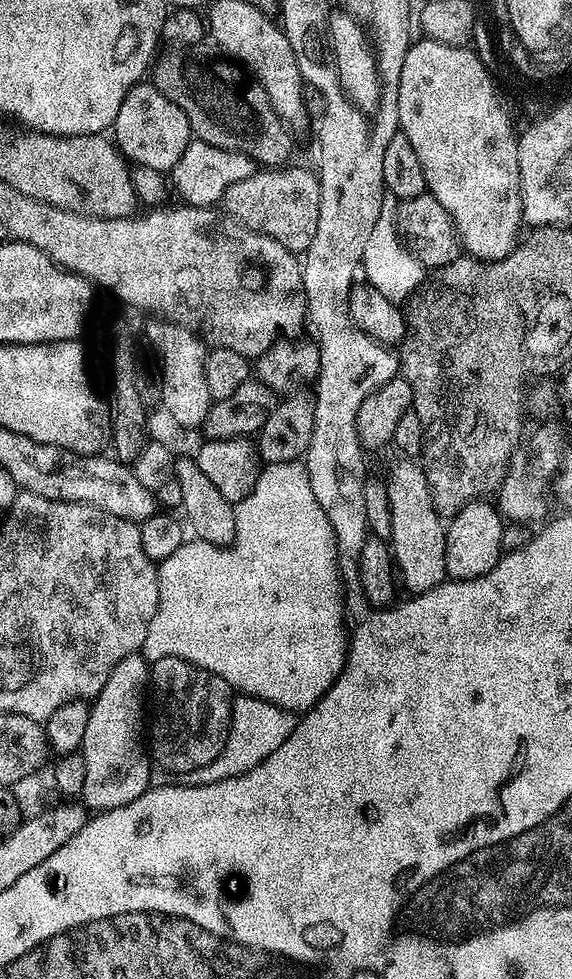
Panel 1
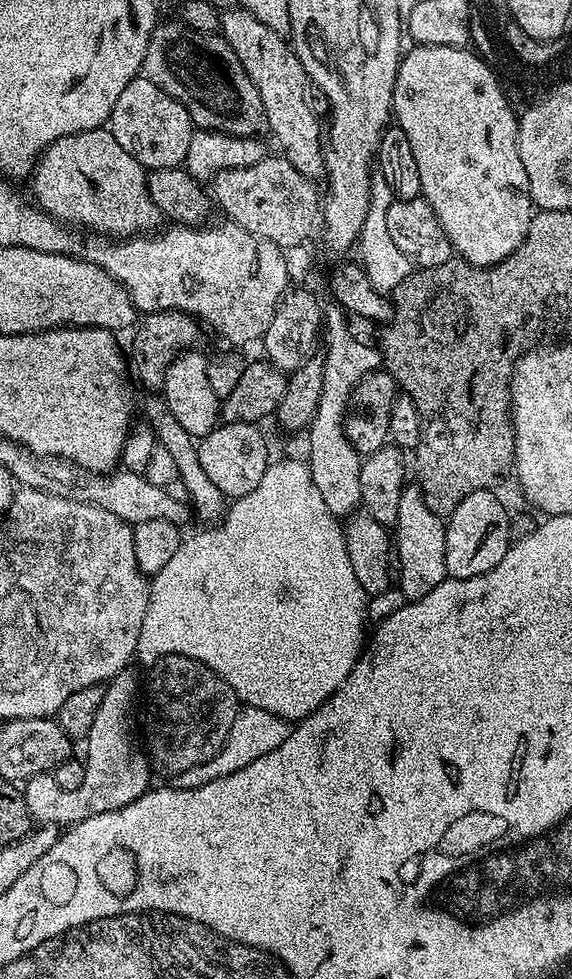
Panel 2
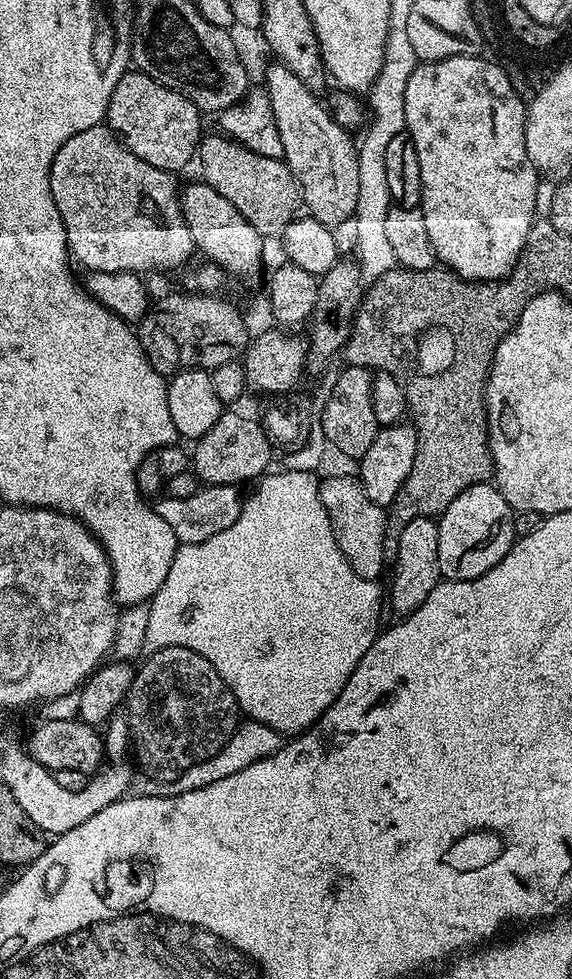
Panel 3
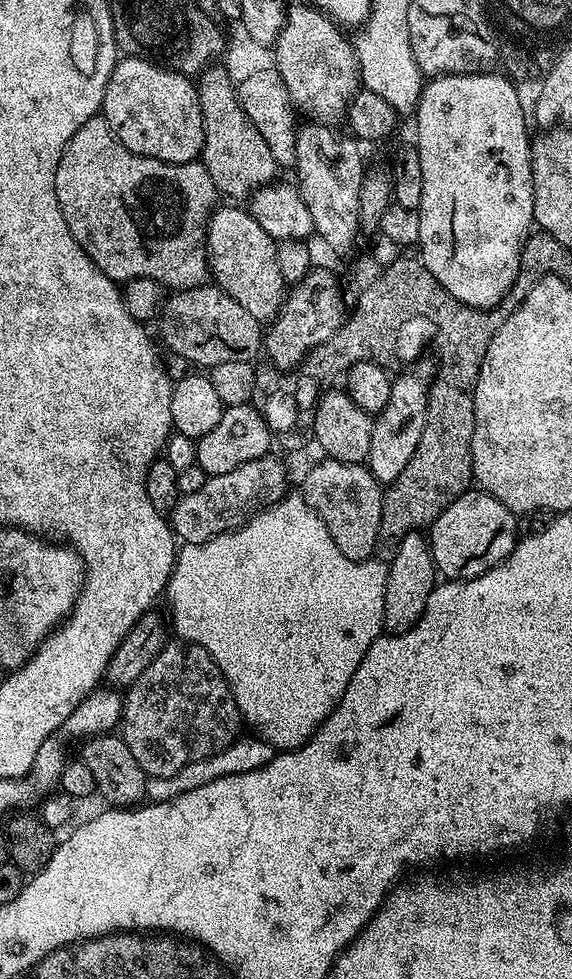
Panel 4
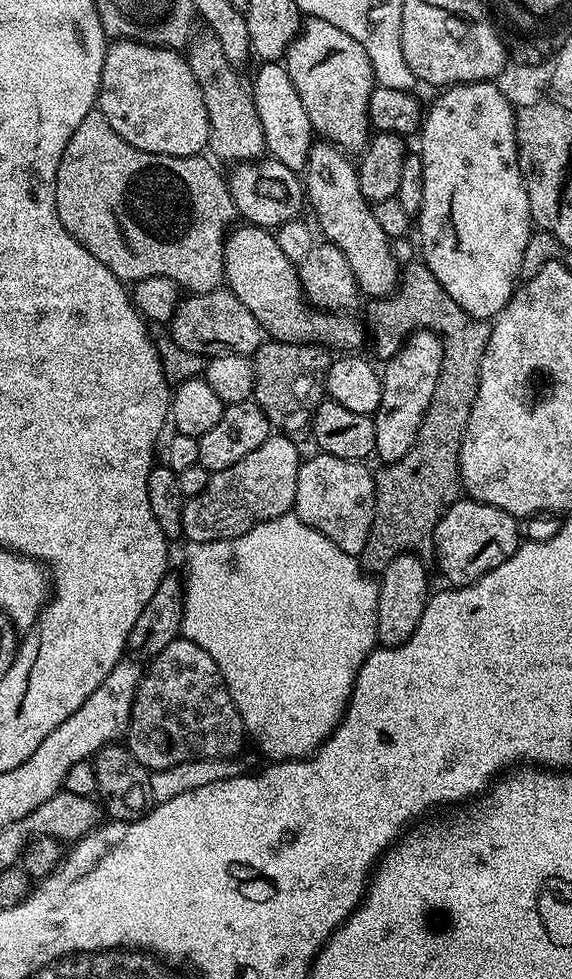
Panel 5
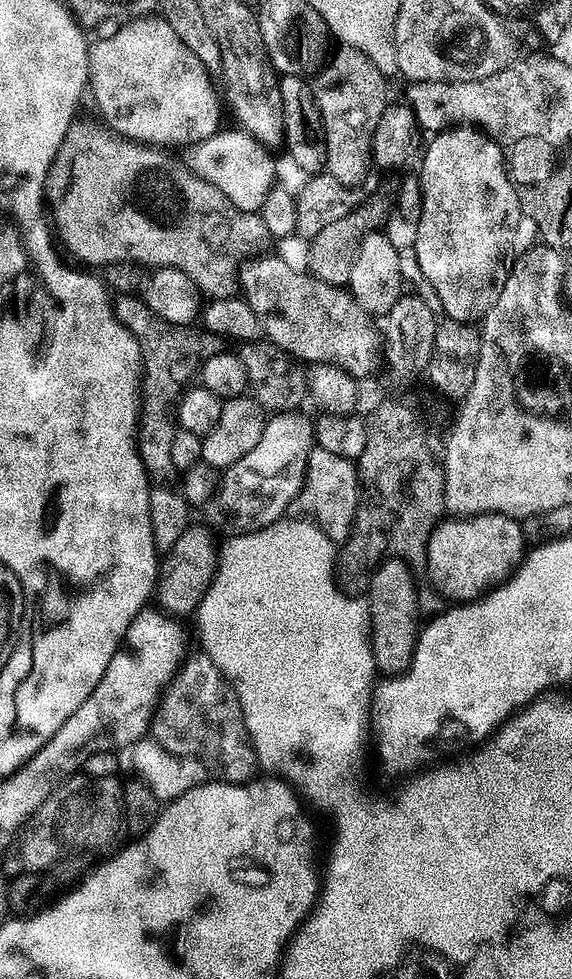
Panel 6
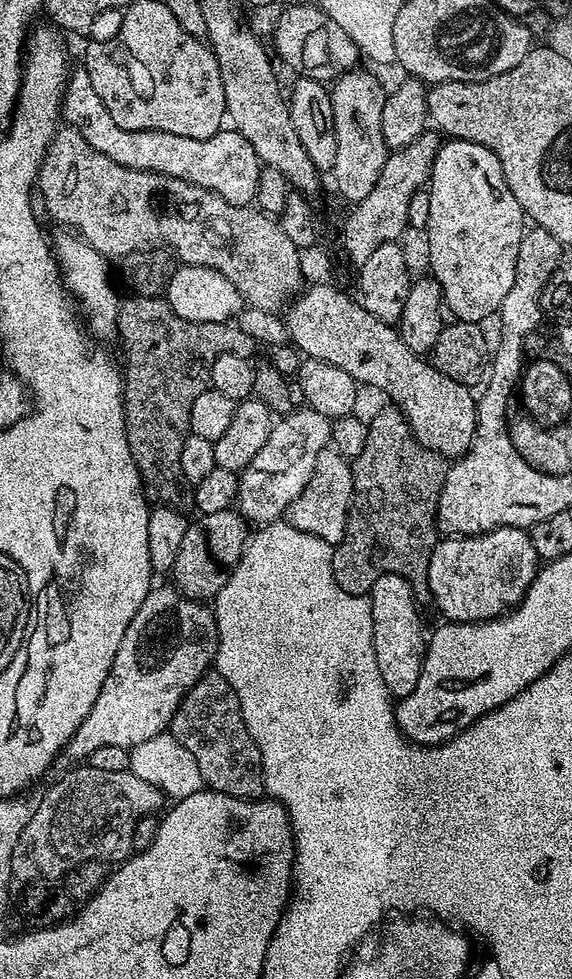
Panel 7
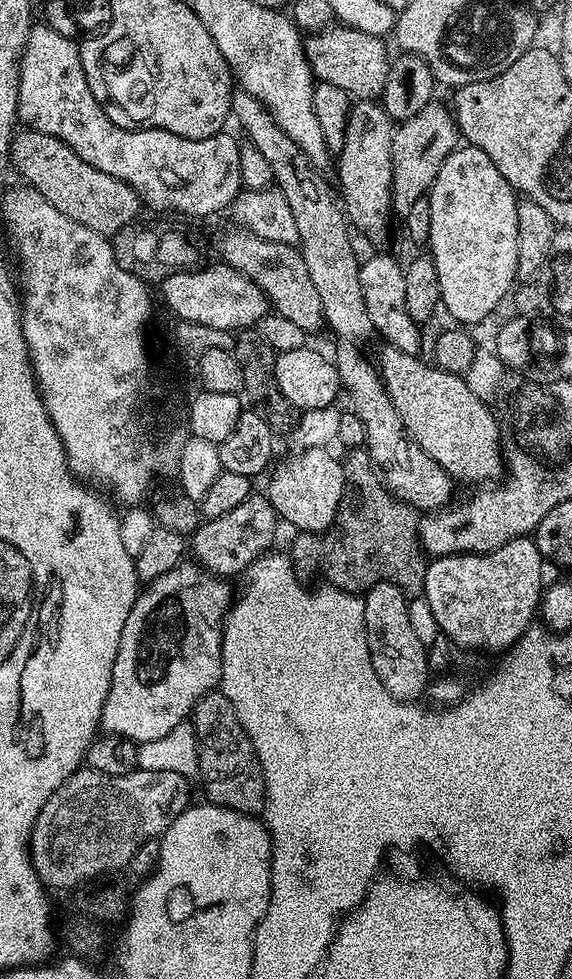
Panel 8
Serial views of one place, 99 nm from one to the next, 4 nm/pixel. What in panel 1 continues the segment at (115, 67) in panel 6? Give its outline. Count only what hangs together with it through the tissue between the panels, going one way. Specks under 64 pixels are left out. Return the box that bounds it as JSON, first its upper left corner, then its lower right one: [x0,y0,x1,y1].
[114,82,193,173]

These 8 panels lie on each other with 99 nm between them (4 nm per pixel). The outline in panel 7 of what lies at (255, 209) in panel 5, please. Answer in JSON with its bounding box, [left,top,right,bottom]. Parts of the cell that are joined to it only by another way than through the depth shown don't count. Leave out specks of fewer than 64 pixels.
[62,66,262,206]

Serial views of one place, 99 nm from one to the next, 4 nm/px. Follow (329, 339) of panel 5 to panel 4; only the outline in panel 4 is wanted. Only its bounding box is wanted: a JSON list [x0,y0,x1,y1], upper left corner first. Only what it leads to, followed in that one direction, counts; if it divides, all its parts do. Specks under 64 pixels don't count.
[208,207,286,322]

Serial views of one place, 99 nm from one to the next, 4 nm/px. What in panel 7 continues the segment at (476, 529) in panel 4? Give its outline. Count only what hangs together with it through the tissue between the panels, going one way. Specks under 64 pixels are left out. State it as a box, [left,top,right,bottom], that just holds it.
[428,528,537,624]

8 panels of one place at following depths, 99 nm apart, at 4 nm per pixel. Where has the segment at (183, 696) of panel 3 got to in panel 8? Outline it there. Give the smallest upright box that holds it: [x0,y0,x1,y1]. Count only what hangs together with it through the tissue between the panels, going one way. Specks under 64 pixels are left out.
[190,690,266,817]

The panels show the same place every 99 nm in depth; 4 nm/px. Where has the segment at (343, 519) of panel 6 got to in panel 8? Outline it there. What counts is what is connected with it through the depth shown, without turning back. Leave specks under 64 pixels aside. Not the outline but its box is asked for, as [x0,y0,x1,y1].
[266,447,346,532]

